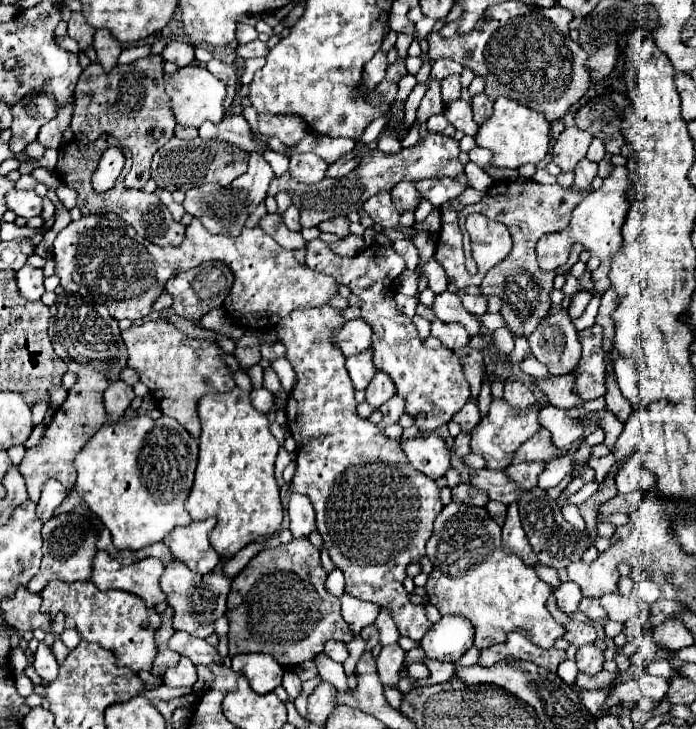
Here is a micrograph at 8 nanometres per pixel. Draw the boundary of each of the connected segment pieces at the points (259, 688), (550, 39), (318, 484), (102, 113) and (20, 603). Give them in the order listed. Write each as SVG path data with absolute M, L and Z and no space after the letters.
M243 653L233 657L233 669L247 677L251 689L259 695L275 691L283 683L285 669L269 655Z
M507 1L489 7L477 21L469 35L453 35L443 39L439 33L431 33L429 55L437 59L453 59L463 67L475 71L485 79L485 95L495 101L497 97L509 97L519 105L537 109L549 123L563 119L569 107L577 105L587 93L591 79L585 67L587 55L579 43L569 37L571 13L563 7L533 7L519 1Z
M329 305L297 309L275 327L279 341L287 349L287 359L297 373L297 385L285 405L287 427L297 443L297 471L289 491L307 495L313 503L317 531L323 537L323 545L327 547L333 565L345 575L345 591L355 599L371 601L381 609L389 609L399 635L421 641L421 637L431 629L431 623L425 617L425 607L409 601L403 579L407 577L405 567L409 563L419 563L419 559L425 557L425 543L433 533L433 521L443 509L439 487L433 479L409 465L399 441L387 439L371 421L365 421L355 413L355 389L345 369L345 357L331 341L333 331L345 323L339 313L339 309Z
M161 55L137 59L131 65L117 65L109 73L99 63L91 63L83 69L75 87L75 111L71 121L75 139L87 143L99 135L113 135L121 147L131 153L133 165L125 177L125 185L131 189L145 187L151 179L153 155L173 137L175 117L171 101L163 89L163 75Z
M19 587L13 599L5 599L1 611L5 615L5 623L17 629L19 633L43 629L45 633L55 633L57 637L65 629L65 615L59 613L57 621L49 613L41 613L41 595L29 593L25 587Z

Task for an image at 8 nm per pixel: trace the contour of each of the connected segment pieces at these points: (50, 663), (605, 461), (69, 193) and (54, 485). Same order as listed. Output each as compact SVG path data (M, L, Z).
M39 643L39 649L35 653L35 663L33 663L35 671L39 673L41 679L45 681L53 681L59 673L59 665L55 661L55 655L45 647L45 643Z
M609 453L605 457L595 457L593 455L591 461L589 461L589 467L595 471L595 481L601 483L603 477L606 478L607 473L609 473L614 464L615 456L612 453Z
M61 183L61 185L57 187L57 191L55 191L55 193L57 193L57 197L61 199L61 203L63 203L63 207L65 207L67 211L71 211L71 209L75 207L75 201L77 201L77 193L75 193L73 189L69 189L67 185L63 185L63 183Z
M49 479L47 485L43 487L43 493L41 493L41 501L37 503L37 517L39 521L49 521L49 517L53 517L53 511L61 505L61 501L67 497L67 489L55 481L55 479Z

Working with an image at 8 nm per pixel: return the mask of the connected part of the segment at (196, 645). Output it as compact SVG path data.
M177 631L169 639L169 649L177 651L179 655L189 657L193 661L193 665L211 665L211 663L221 663L223 661L213 645L209 645L207 641L197 639L189 633L183 633L183 631Z

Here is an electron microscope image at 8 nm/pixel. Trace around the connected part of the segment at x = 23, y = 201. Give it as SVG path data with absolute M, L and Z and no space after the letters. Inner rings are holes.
M13 189L13 191L7 193L7 207L9 207L15 215L21 215L21 217L29 219L29 217L35 217L35 215L41 215L43 201L41 201L41 197L37 197L33 191Z

